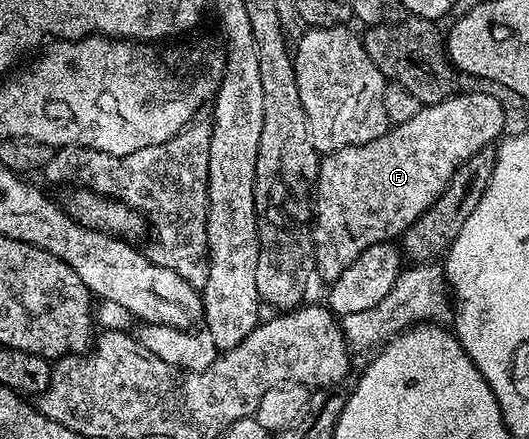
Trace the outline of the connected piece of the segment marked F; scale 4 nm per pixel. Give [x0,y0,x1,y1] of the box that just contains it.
[311,92,505,283]

